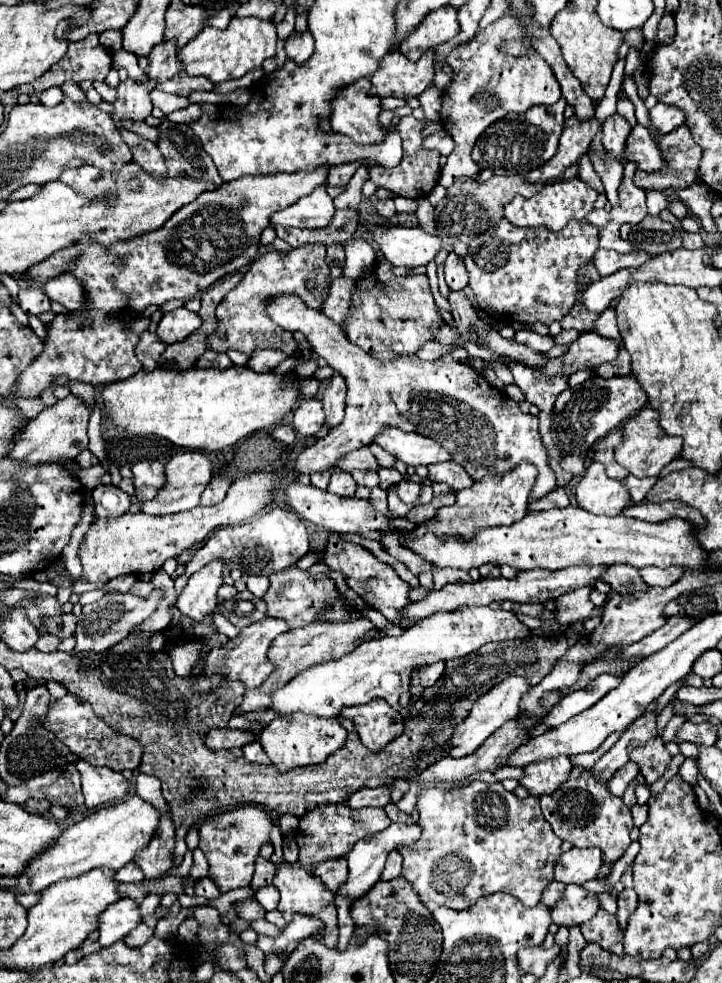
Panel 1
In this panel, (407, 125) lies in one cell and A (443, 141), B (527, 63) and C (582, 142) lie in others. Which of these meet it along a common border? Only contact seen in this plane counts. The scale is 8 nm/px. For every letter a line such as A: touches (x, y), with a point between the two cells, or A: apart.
A: touches (429, 149)
B: touches (439, 174)
C: apart

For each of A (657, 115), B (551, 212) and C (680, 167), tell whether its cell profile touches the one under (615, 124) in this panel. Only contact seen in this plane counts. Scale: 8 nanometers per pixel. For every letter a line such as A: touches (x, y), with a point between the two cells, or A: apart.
A: apart
B: apart
C: apart

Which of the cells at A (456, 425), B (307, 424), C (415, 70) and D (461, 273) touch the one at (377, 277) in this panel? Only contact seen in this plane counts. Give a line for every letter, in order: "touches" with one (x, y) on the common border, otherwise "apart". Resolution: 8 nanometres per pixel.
A: touches (370, 353)
B: apart
C: apart
D: apart

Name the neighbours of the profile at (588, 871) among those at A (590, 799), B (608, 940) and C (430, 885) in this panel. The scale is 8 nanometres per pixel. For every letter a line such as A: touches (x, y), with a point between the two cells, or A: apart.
A: touches (600, 853)
B: apart
C: touches (553, 866)

